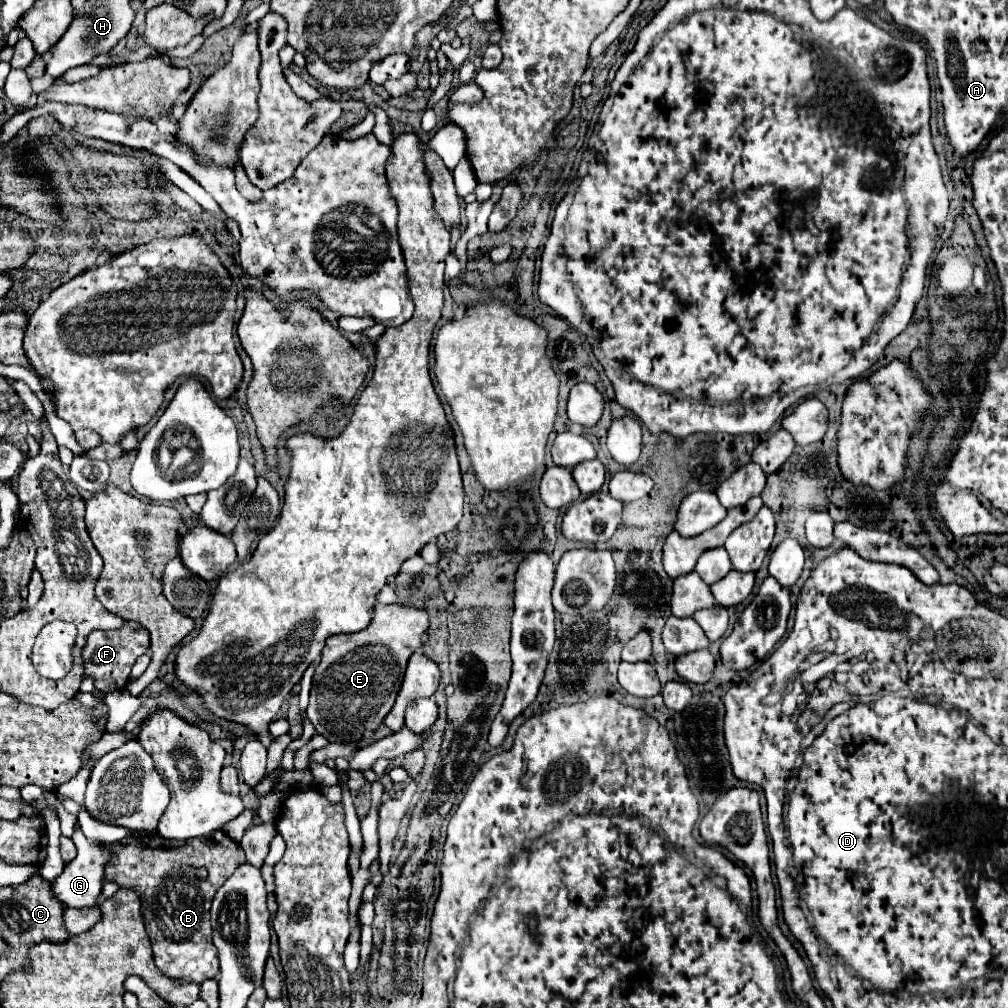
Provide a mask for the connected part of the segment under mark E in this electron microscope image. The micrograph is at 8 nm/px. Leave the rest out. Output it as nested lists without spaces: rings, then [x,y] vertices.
[[[377,604],[371,624],[357,634],[331,636],[313,676],[307,718],[331,742],[359,742],[373,734],[395,704],[409,656],[423,644],[429,614],[411,604]]]

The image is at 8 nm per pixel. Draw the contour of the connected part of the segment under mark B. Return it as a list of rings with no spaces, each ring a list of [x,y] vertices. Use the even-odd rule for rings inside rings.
[[[129,832],[123,842],[109,846],[117,850],[117,856],[113,856],[105,868],[107,878],[115,880],[123,888],[139,892],[145,926],[153,944],[155,966],[177,982],[201,984],[203,980],[219,974],[217,950],[209,940],[209,908],[215,884],[221,888],[237,866],[245,862],[245,852],[223,832],[217,832],[217,838],[219,840],[197,838],[185,842],[183,846],[173,846],[173,842],[167,844],[161,836],[141,838],[137,832]],[[197,866],[205,866],[209,870],[207,880],[197,880],[193,876],[193,868]]]

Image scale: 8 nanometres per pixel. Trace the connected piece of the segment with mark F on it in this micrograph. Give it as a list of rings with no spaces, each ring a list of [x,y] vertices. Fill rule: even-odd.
[[[125,622],[115,630],[93,630],[83,648],[85,676],[95,676],[95,688],[101,692],[121,690],[127,684],[133,662],[149,650],[149,632],[137,622]]]

